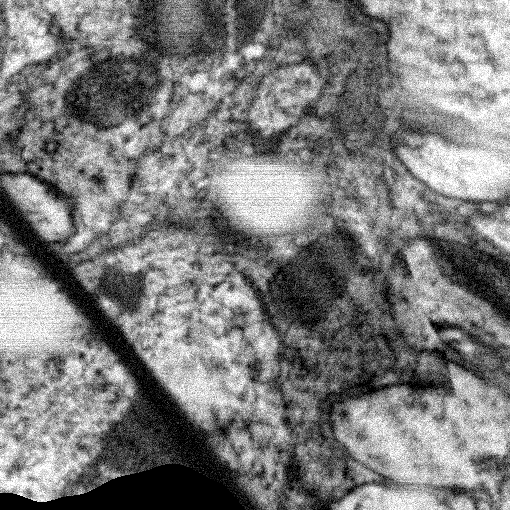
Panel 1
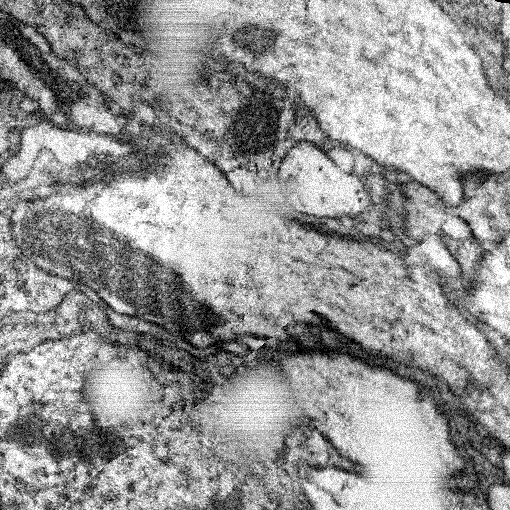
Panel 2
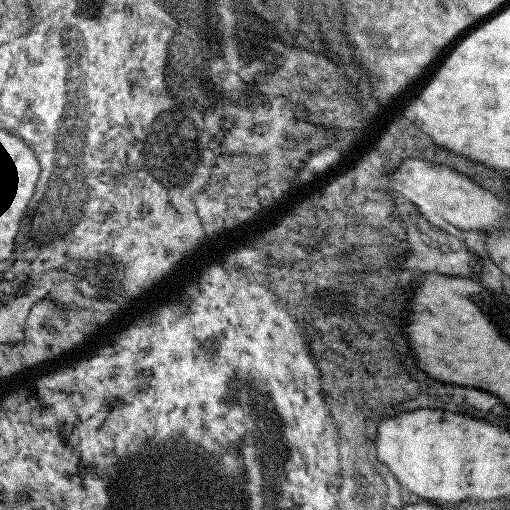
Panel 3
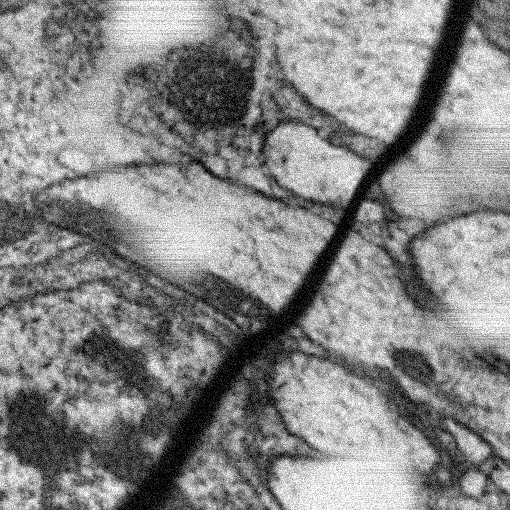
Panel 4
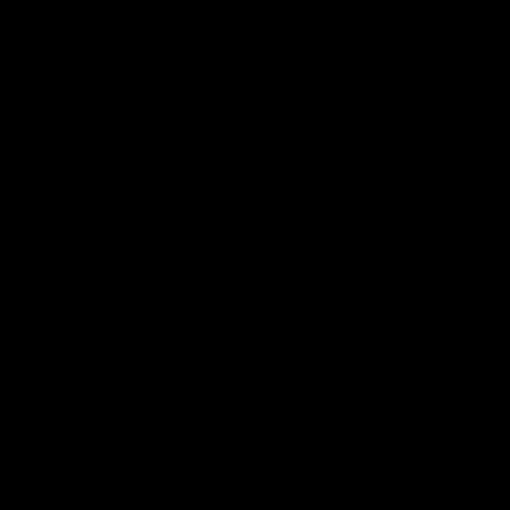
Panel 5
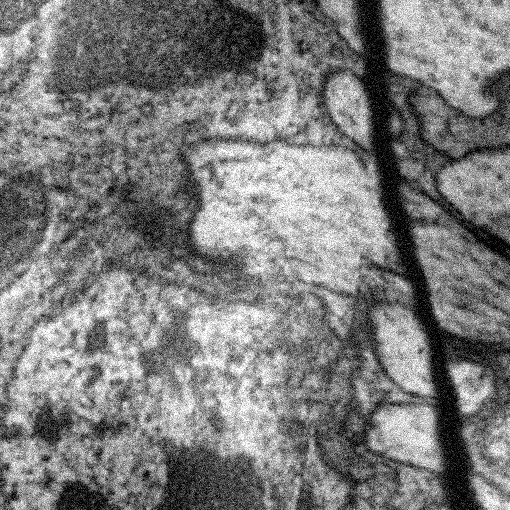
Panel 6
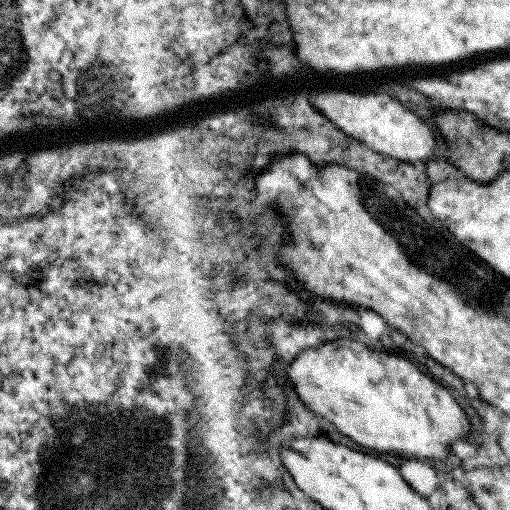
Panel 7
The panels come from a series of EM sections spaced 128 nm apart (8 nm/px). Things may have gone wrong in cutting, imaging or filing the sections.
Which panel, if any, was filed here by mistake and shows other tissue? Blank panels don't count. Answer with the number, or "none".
none

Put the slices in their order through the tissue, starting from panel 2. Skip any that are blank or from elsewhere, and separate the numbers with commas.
2, 4, 6, 7, 3, 1

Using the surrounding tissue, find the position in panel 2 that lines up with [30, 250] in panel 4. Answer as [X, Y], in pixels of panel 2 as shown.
[32, 286]

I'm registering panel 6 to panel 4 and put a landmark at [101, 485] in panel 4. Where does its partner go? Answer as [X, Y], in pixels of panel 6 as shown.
[118, 454]

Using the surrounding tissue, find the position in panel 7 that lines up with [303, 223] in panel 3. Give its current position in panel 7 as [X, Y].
[254, 142]

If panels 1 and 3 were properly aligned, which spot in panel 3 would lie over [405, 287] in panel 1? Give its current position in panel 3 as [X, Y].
[462, 331]

